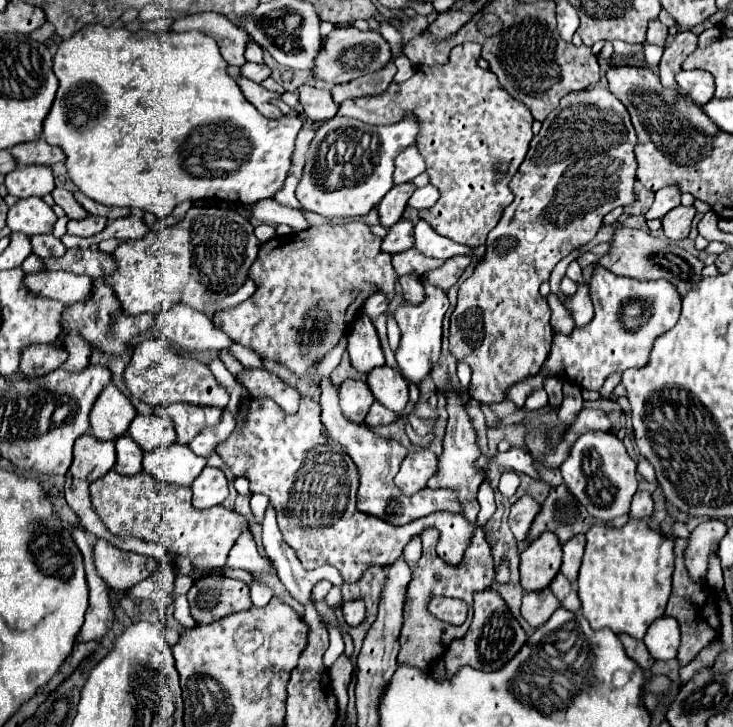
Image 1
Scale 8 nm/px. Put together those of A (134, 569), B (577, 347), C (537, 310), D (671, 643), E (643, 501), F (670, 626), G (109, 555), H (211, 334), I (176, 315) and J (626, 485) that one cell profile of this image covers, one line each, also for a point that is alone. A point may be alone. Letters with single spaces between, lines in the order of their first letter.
A G
B
C
D F
E
H I
J

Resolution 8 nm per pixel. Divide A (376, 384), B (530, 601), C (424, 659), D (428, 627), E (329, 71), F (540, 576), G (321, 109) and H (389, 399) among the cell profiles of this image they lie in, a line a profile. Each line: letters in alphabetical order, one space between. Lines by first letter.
A H
B
C D
E
F
G

